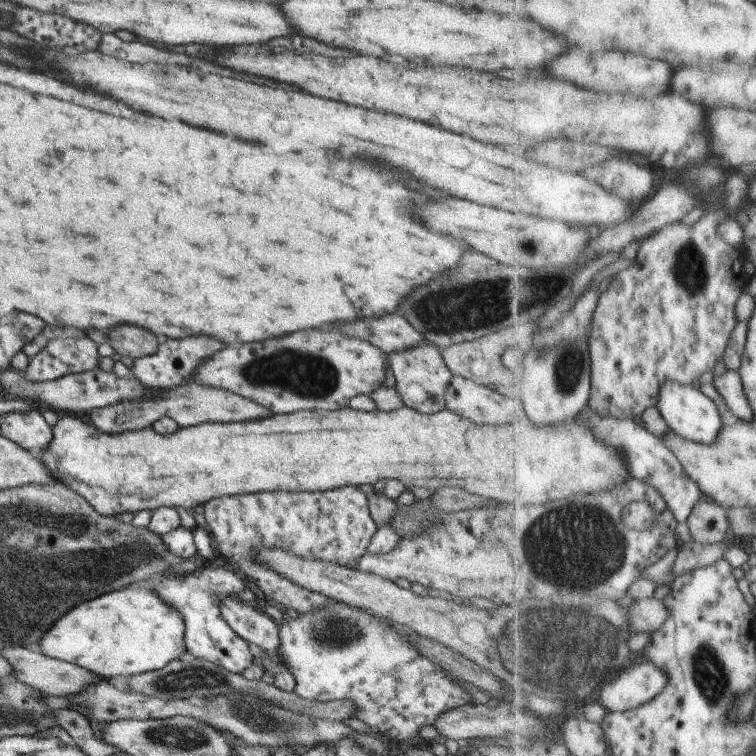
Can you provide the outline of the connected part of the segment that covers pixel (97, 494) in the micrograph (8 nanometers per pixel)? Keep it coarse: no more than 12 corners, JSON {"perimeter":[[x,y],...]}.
{"perimeter":[[343,407],[37,455],[97,514],[385,479],[539,507],[632,478],[575,422]]}

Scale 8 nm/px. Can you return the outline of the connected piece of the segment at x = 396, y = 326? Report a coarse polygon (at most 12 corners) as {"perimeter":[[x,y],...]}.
{"perimeter":[[399,313],[353,324],[341,332],[386,355],[421,344],[423,336]]}

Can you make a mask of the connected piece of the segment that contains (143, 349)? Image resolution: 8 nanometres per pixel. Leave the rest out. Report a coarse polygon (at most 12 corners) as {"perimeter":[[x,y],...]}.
{"perimeter":[[117,326],[106,341],[120,356],[153,354],[157,340],[143,328]]}

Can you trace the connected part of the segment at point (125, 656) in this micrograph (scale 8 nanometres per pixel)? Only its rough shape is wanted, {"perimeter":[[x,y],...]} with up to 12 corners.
{"perimeter":[[153,590],[67,610],[35,648],[105,680],[187,656]]}

